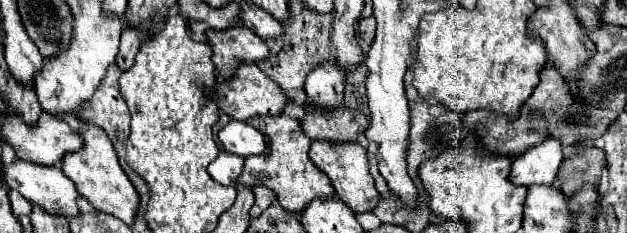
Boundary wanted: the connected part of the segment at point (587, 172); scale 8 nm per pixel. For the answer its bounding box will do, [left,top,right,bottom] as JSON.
[558,147,606,197]

